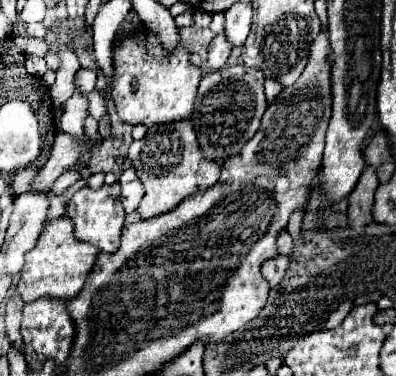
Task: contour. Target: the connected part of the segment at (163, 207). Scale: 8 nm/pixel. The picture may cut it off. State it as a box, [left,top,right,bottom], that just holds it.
[129,121,221,219]

